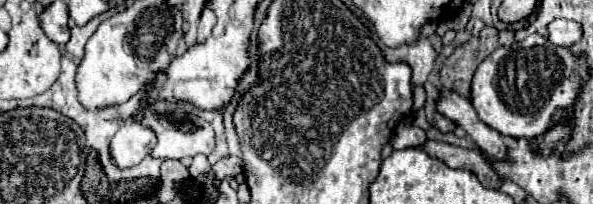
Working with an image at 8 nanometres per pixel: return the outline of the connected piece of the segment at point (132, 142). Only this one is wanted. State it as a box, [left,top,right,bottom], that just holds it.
[109,121,155,169]

